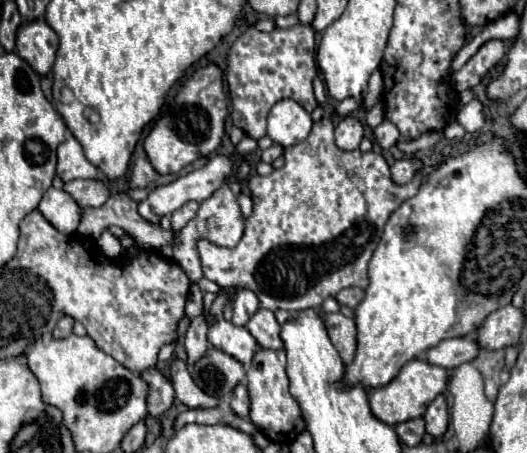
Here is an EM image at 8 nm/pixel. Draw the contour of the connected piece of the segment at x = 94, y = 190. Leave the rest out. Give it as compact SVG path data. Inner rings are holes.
M71 180L63 186L81 208L101 206L113 194L103 180Z

